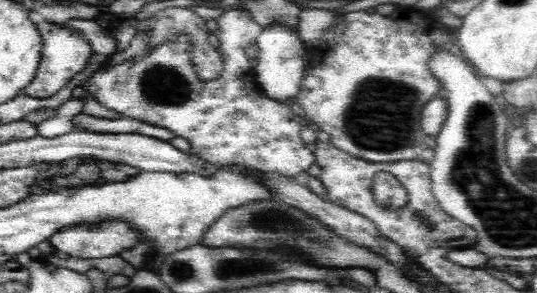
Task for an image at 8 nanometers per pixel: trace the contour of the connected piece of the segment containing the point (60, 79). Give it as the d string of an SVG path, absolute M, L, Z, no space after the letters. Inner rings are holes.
M40 19L37 27L43 42L41 62L33 81L25 87L23 93L32 97L46 98L55 95L61 89L65 89L69 85L69 79L73 79L75 73L82 72L87 67L93 51L89 47L89 41L83 37L83 34L79 33L79 30L61 29L61 26L47 22L45 19Z

